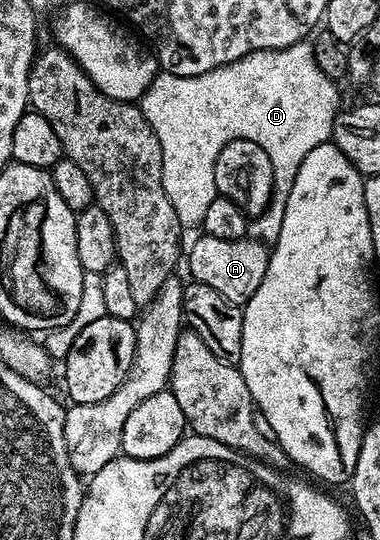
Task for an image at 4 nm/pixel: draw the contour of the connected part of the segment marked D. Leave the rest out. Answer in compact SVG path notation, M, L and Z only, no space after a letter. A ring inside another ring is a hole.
M299 40L293 46L277 50L250 52L245 54L245 58L196 76L178 76L160 70L153 78L153 82L149 82L145 94L137 103L145 114L153 134L157 134L157 142L161 142L165 194L174 197L175 192L191 192L195 184L187 180L187 176L212 171L211 128L219 128L220 145L234 140L257 142L257 146L261 146L261 150L269 154L269 162L273 162L273 190L265 211L248 221L246 237L259 244L273 246L281 232L281 218L285 218L285 202L289 198L289 190L293 190L293 178L297 178L301 162L305 162L309 150L331 140L331 127L341 111L339 87L336 81L324 74L321 66L317 66L314 43L307 40Z

